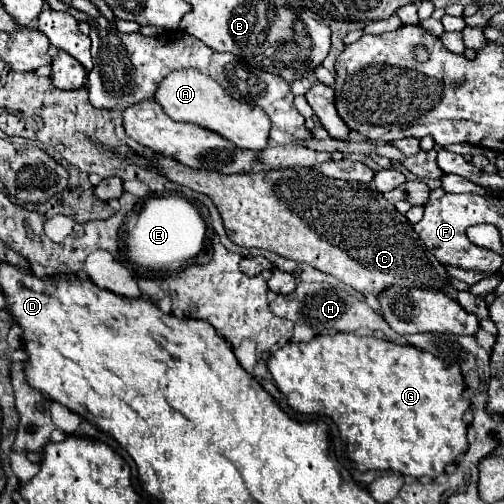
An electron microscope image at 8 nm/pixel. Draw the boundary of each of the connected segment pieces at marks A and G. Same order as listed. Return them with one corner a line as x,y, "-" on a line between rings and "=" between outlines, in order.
186,69
168,75
156,91
156,101
174,121
186,121
210,129
240,149
252,149
260,153
268,145
272,121
270,117
266,117
266,111
258,109
256,105
248,105
232,99
216,81
212,81
204,73
=
352,333
316,335
308,343
290,341
282,345
270,355
268,371
294,411
330,417
340,427
340,437
348,445
348,457
360,471
390,469
414,479
434,479
468,447
462,415
470,403
462,397
464,381
460,367
446,365
432,353
412,345
396,345
386,339

